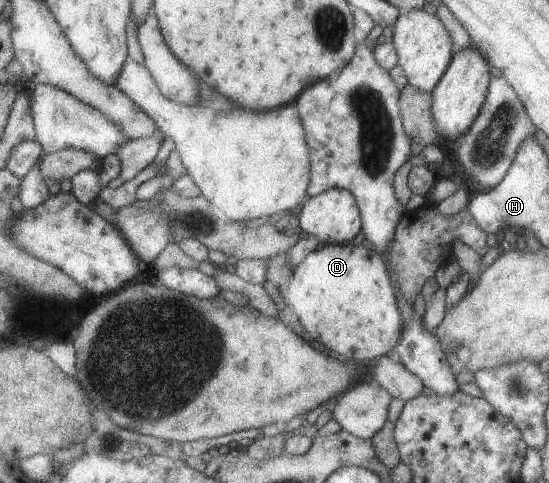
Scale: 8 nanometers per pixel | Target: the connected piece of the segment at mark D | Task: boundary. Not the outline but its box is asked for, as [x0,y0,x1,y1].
[287,243,402,363]

